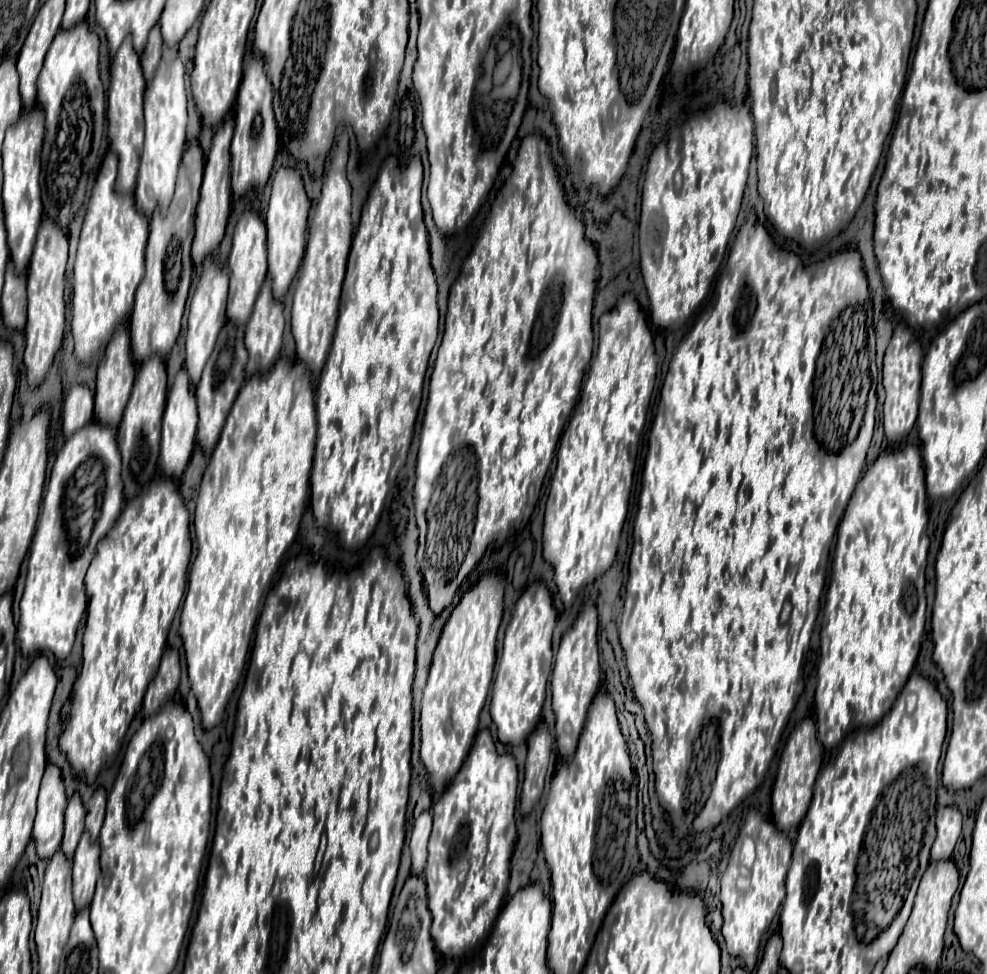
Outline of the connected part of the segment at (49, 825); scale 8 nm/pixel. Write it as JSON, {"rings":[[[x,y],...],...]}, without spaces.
{"rings":[[[47,763],[41,779],[37,817],[33,825],[33,839],[37,843],[37,855],[41,859],[49,859],[61,845],[65,805],[67,805],[67,795],[61,769],[53,763]]]}

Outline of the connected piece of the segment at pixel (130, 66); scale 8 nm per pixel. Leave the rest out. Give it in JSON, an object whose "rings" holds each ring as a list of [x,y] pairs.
{"rings":[[[131,39],[121,43],[117,55],[111,59],[111,81],[107,91],[107,133],[111,141],[111,149],[119,157],[119,175],[117,175],[117,191],[119,193],[133,193],[137,167],[139,167],[139,153],[143,147],[143,91],[145,79],[139,65],[139,55],[131,47]]]}

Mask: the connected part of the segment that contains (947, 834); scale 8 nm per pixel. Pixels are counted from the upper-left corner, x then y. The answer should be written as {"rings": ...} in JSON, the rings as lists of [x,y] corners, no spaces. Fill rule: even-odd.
{"rings":[[[955,805],[937,807],[937,837],[931,849],[931,859],[949,859],[961,835],[961,813]]]}

